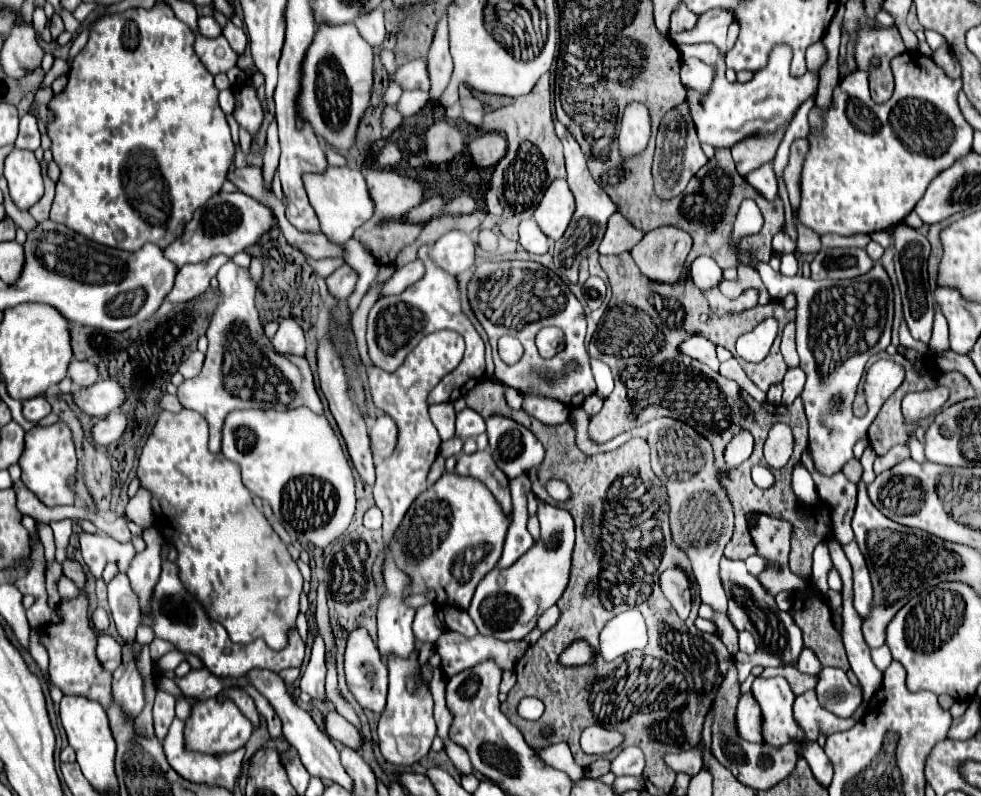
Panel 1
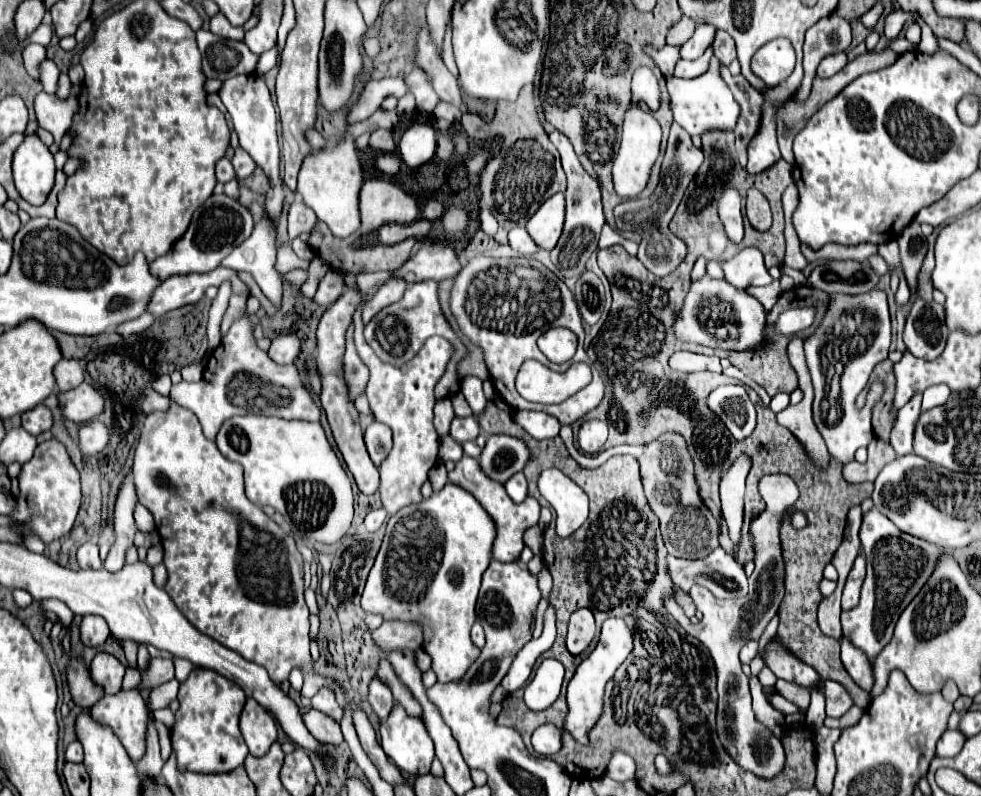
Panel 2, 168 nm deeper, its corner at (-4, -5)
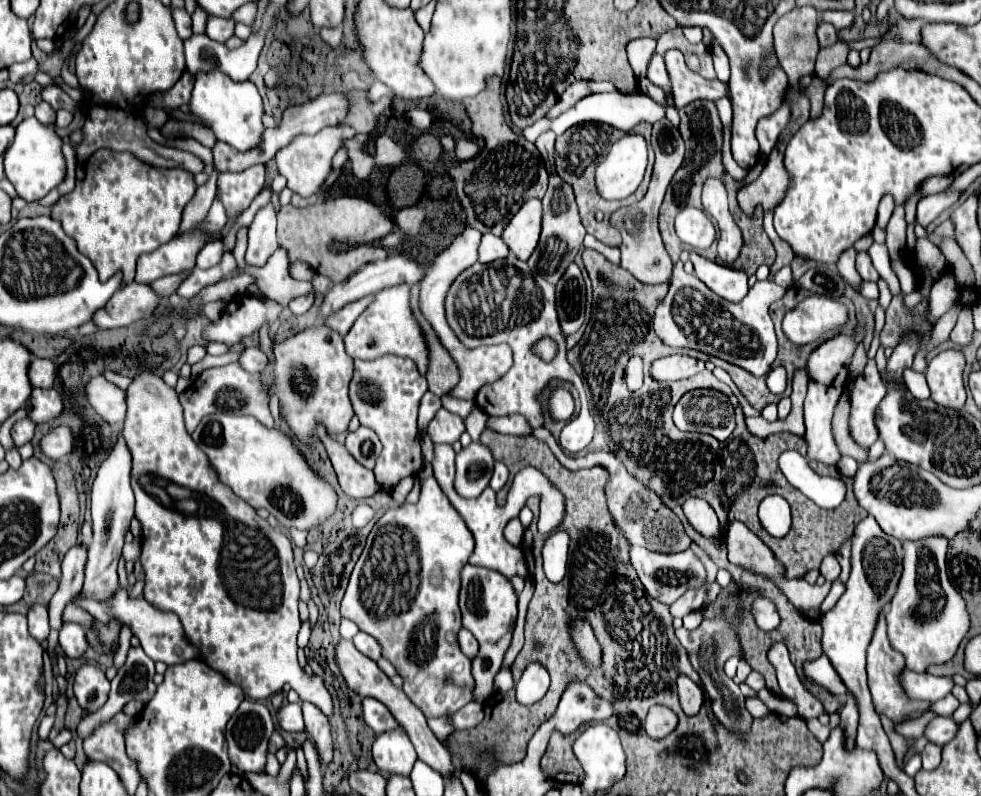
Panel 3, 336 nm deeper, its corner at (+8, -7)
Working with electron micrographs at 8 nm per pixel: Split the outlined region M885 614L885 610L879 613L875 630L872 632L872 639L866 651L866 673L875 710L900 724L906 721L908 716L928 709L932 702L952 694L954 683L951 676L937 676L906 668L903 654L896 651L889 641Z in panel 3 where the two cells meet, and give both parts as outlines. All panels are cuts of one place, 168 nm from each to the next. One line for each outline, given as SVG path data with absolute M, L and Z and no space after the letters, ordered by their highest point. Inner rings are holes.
M885 610L879 613L875 630L872 632L872 639L866 651L866 673L875 710L878 714L884 714L891 721L900 724L906 721L908 716L928 709L930 703L914 702L904 695L903 688L899 685L899 674L903 668L906 668L905 659L903 654L896 651L889 641L885 614Z
M903 668L899 674L899 685L904 695L914 702L939 701L946 695L952 694L954 687L951 676L937 676L928 672L910 671Z

